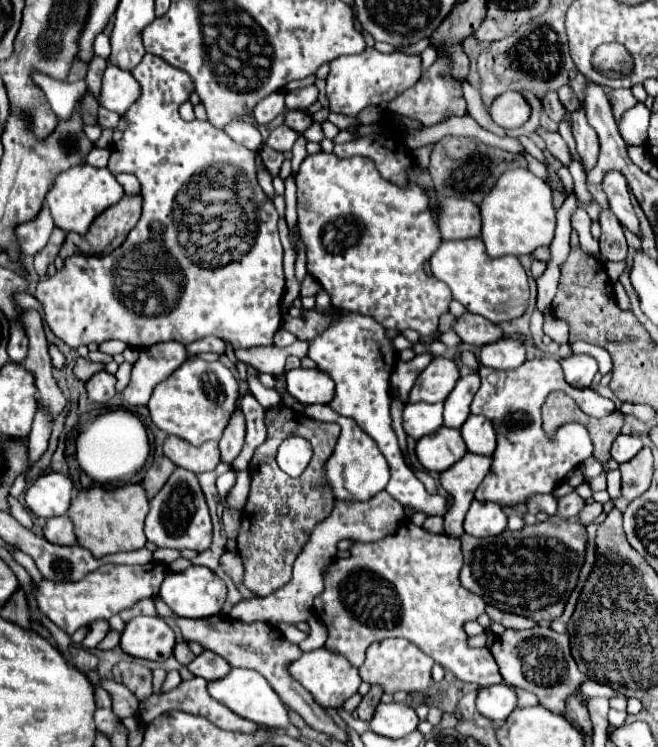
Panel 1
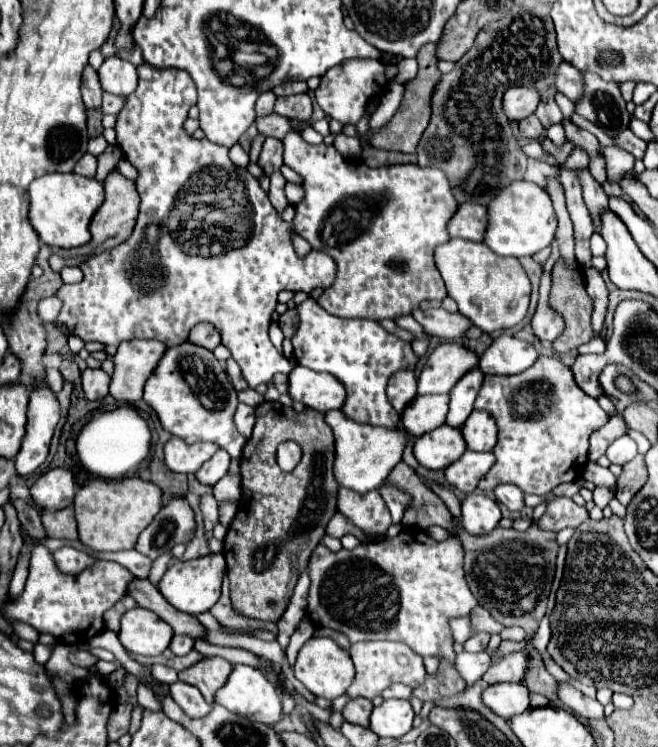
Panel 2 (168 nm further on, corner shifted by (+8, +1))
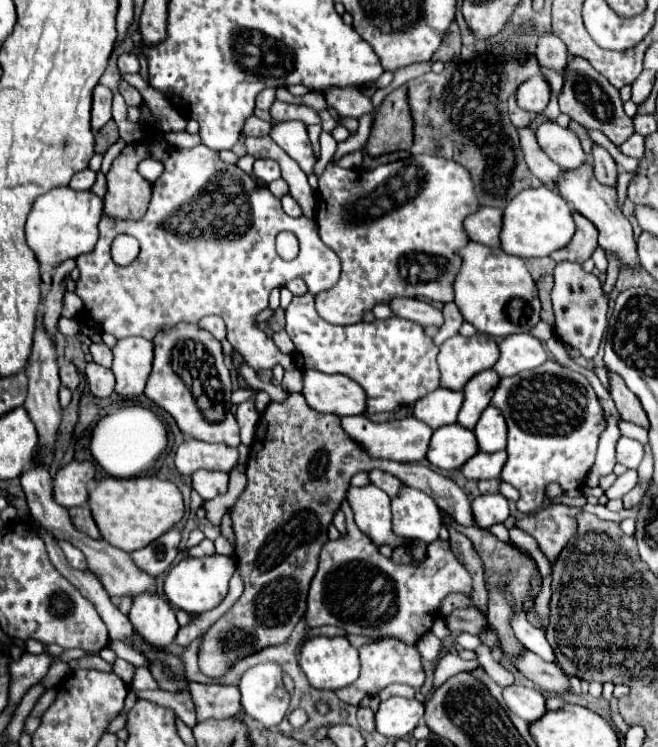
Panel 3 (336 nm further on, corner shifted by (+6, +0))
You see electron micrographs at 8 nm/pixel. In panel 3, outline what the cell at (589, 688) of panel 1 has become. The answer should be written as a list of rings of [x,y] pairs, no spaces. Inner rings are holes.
[[[517,613],[517,615],[513,617],[513,631],[515,631],[515,635],[519,635],[519,641],[521,641],[529,651],[533,651],[535,655],[539,655],[539,657],[541,657],[543,661],[547,661],[547,663],[555,661],[555,655],[553,655],[553,651],[551,651],[551,645],[549,645],[547,639],[545,639],[545,633],[543,633],[541,629],[535,629],[535,627],[527,621],[525,613]]]

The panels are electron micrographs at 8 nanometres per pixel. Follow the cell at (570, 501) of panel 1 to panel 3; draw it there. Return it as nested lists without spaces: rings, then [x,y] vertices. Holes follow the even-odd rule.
[[[551,503],[537,513],[527,515],[525,519],[517,521],[517,527],[525,529],[531,537],[537,539],[541,551],[553,561],[567,541],[577,531],[577,515],[581,513],[579,507],[569,507],[563,503]]]

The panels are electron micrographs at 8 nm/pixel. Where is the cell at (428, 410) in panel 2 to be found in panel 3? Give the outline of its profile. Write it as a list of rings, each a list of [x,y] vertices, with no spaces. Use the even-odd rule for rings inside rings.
[[[435,389],[433,393],[425,395],[413,405],[413,413],[419,421],[427,423],[431,429],[439,429],[443,425],[455,423],[457,413],[463,403],[461,391],[449,391],[449,389]]]

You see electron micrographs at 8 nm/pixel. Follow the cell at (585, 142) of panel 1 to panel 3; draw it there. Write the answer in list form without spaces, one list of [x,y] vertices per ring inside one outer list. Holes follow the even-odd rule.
[[[573,211],[573,221],[575,221],[575,235],[573,239],[567,243],[567,247],[555,251],[551,255],[551,259],[555,261],[575,261],[575,263],[585,263],[595,247],[597,247],[597,239],[595,239],[595,227],[591,227],[589,219],[583,219],[583,215],[579,215],[579,211]]]

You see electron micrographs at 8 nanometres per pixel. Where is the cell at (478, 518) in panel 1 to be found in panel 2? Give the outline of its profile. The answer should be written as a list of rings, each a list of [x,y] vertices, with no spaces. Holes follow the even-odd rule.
[[[471,492],[463,500],[463,526],[469,530],[469,534],[487,534],[491,532],[497,522],[501,520],[499,504],[483,494],[483,492]]]

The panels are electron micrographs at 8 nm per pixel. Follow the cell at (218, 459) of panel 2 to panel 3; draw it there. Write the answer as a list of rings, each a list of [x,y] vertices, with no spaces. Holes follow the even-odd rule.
[[[195,471],[193,473],[193,487],[195,491],[207,501],[213,499],[217,495],[227,493],[227,485],[229,485],[229,473],[223,471]]]

